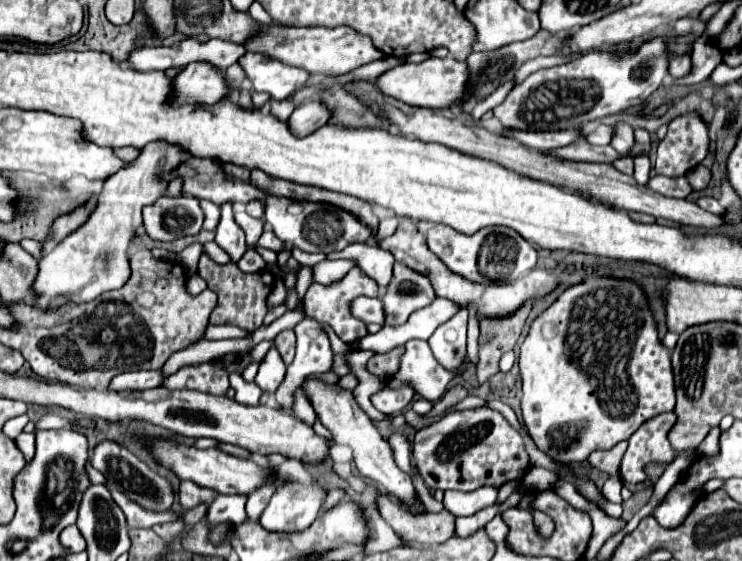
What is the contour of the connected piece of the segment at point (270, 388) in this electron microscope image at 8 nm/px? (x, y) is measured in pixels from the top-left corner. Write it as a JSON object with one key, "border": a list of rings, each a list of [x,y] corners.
{"border":[[[272,345],[270,351],[266,353],[266,357],[260,361],[260,369],[254,379],[262,391],[268,392],[269,398],[265,405],[272,409],[276,409],[276,387],[284,381],[284,377],[286,377],[286,365],[284,365],[276,345]]]}

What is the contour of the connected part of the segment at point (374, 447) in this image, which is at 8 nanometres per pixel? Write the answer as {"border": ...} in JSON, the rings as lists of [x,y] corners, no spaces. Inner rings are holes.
{"border":[[[304,381],[302,387],[308,393],[308,397],[310,397],[312,405],[314,405],[314,411],[318,413],[322,425],[332,433],[334,443],[348,445],[354,451],[354,463],[356,463],[358,471],[364,477],[376,481],[384,491],[388,491],[388,493],[396,495],[398,499],[402,499],[408,505],[410,513],[424,511],[422,503],[416,499],[412,477],[398,469],[398,465],[394,463],[392,449],[390,449],[388,441],[376,431],[376,427],[372,425],[368,415],[358,407],[358,403],[354,401],[352,393],[350,391],[340,391],[336,385],[324,385],[320,381]]]}

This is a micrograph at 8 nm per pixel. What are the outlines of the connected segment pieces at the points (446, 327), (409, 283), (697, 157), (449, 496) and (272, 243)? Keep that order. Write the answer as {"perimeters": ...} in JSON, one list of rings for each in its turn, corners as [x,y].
{"perimeters":[[[[460,309],[450,321],[440,325],[428,339],[434,357],[452,371],[460,367],[466,353],[466,325],[468,325],[468,311]]],[[[394,263],[392,281],[386,287],[386,297],[382,297],[384,325],[406,323],[410,313],[430,305],[434,299],[436,293],[426,275],[412,271],[402,263]]],[[[680,115],[670,121],[668,135],[658,145],[656,173],[684,177],[708,153],[708,127],[698,115]]],[[[480,487],[478,491],[472,493],[462,493],[462,491],[446,491],[444,493],[444,507],[452,515],[474,515],[476,511],[496,505],[498,501],[498,487]]],[[[264,229],[262,237],[258,239],[258,245],[260,245],[260,247],[266,247],[266,249],[276,249],[276,251],[282,247],[280,239],[272,233],[272,229]]]]}

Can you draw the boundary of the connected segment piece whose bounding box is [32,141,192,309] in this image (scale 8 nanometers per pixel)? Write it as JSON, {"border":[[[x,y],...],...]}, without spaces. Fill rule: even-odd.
{"border":[[[154,141],[142,147],[134,161],[110,175],[88,223],[84,223],[76,233],[68,235],[38,261],[38,275],[32,285],[36,299],[32,305],[38,309],[58,309],[68,303],[90,303],[106,291],[120,289],[130,279],[128,249],[138,227],[142,227],[142,207],[156,203],[168,185],[164,175],[170,175],[176,167],[188,163],[190,159],[192,155],[184,151],[184,147]]]}

